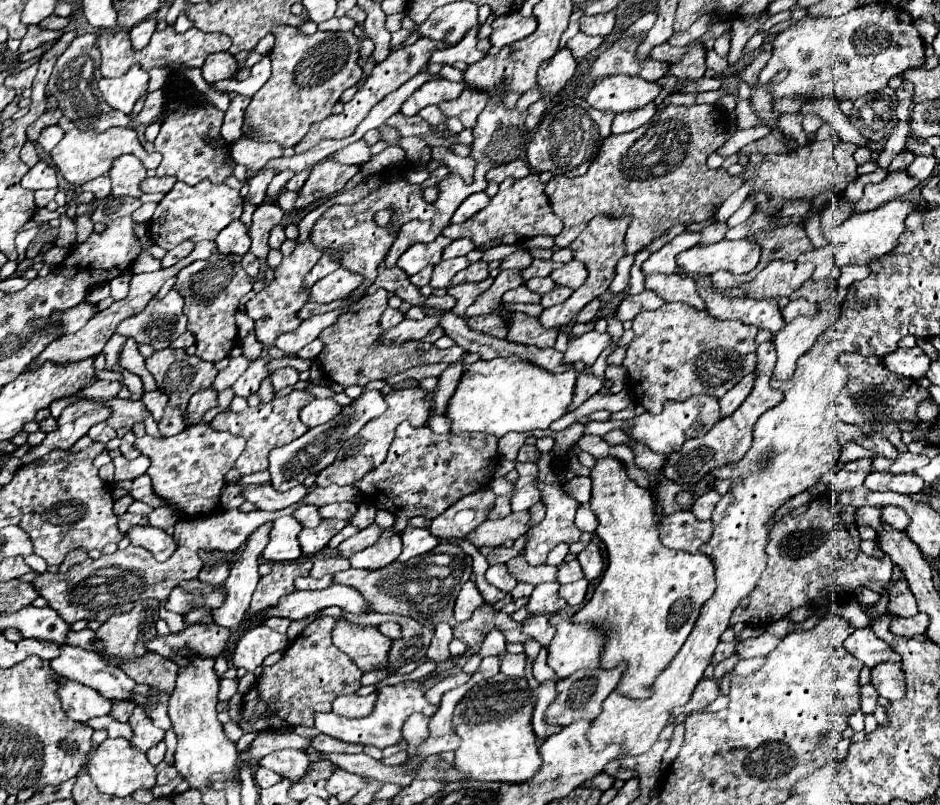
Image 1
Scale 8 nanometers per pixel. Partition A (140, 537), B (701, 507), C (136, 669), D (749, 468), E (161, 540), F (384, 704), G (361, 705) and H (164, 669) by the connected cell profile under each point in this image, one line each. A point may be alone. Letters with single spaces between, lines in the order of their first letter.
A E
B
C H
D
F
G

